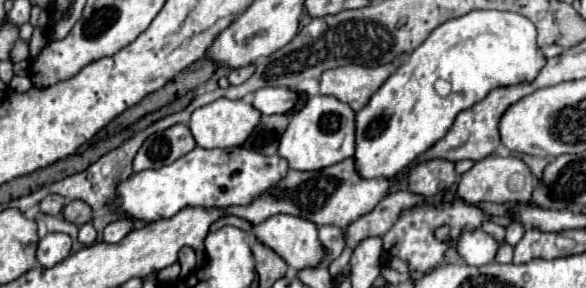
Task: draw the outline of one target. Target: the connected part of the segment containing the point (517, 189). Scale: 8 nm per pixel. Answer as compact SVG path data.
M486 157L478 161L470 171L460 175L458 181L458 197L466 203L526 203L532 195L534 187L534 175L530 169L516 157Z

